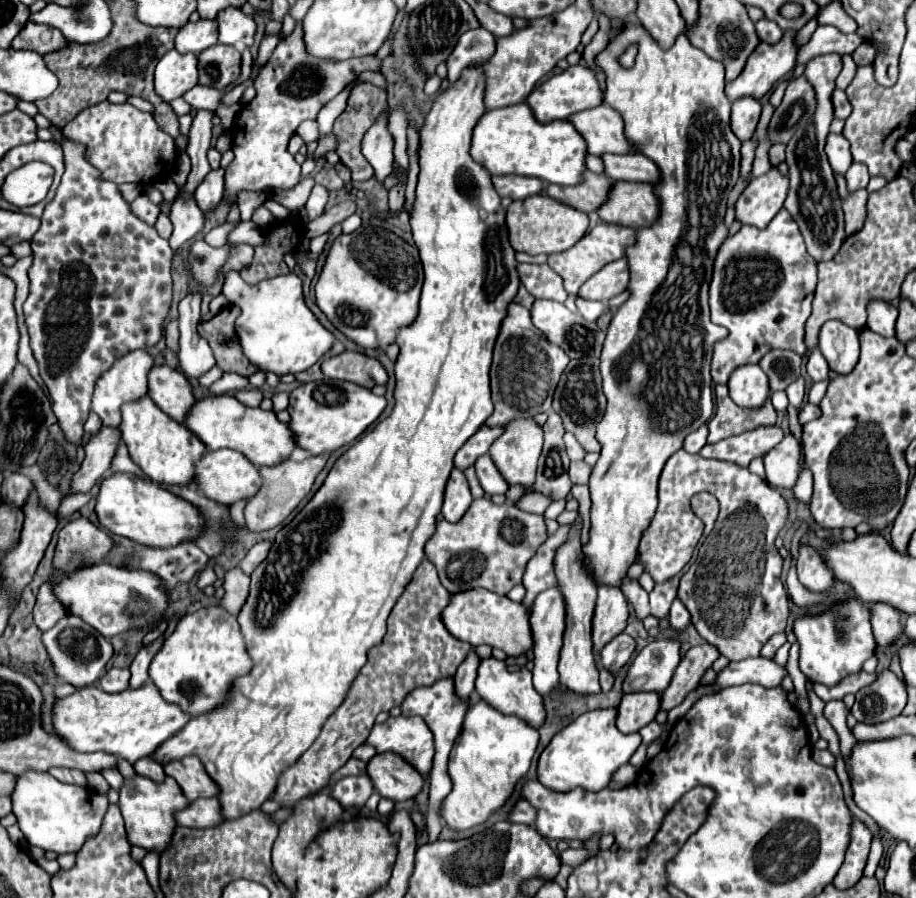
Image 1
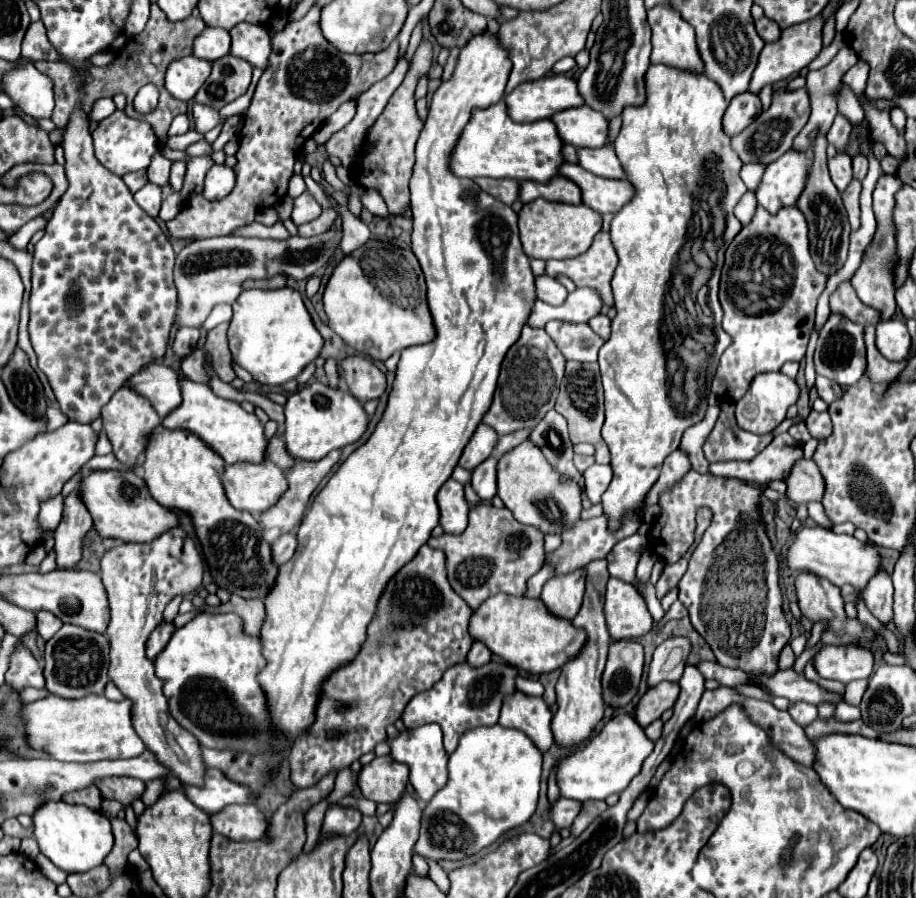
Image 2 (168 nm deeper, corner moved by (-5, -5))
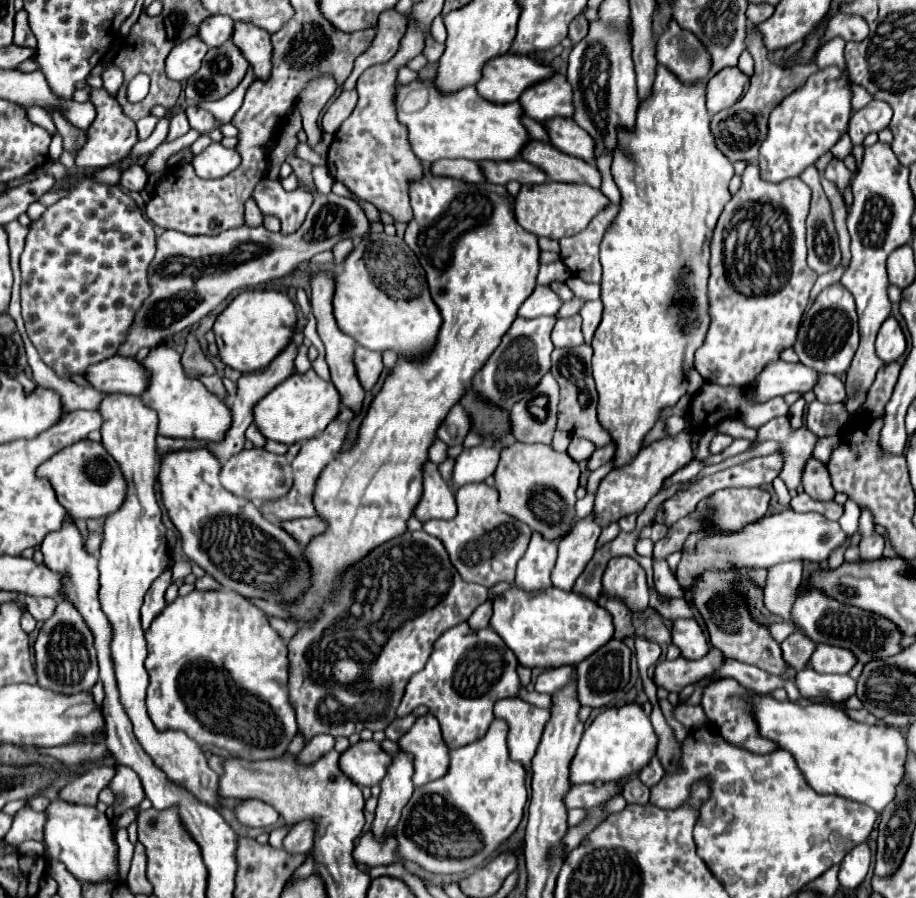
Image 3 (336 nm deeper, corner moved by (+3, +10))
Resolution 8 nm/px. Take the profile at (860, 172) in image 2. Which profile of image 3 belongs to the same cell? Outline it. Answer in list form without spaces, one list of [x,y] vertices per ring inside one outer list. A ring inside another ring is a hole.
[[[872,100],[868,106],[854,112],[848,126],[852,146],[862,146],[866,134],[882,130],[884,126],[890,124],[890,118],[892,118],[892,108],[880,100]]]

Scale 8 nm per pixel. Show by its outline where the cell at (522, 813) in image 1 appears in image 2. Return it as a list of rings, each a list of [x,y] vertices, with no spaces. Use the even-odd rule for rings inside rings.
[[[560,797],[552,807],[550,807],[550,821],[556,825],[556,829],[564,829],[570,827],[576,819],[576,815],[580,813],[582,803],[574,801],[574,799],[566,799]]]

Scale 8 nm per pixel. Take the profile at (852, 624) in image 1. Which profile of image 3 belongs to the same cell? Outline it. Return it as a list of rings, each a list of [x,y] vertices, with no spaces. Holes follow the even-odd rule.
[[[818,644],[816,652],[810,658],[810,664],[820,674],[848,674],[856,664],[856,656],[844,648]]]

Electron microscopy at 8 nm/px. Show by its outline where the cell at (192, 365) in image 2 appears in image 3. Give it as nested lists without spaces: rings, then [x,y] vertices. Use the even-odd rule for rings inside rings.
[[[216,374],[216,376],[198,376],[200,378],[200,382],[210,390],[210,392],[214,392],[216,396],[220,396],[220,398],[228,398],[226,396],[226,390],[224,390],[224,386],[222,386],[222,380],[220,380],[220,376]]]

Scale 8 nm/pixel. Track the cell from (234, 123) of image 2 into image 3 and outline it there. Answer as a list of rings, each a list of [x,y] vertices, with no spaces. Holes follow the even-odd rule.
[[[188,106],[188,108],[186,108],[186,116],[188,116],[188,120],[190,120],[190,128],[198,130],[200,134],[206,134],[206,132],[212,130],[214,124],[216,124],[214,116],[212,116],[208,110],[204,110],[204,108]]]

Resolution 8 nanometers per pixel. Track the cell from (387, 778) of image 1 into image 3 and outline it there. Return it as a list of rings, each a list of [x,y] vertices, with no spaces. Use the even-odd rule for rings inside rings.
[[[356,742],[340,756],[340,770],[358,786],[374,786],[388,772],[392,756],[378,742]]]

